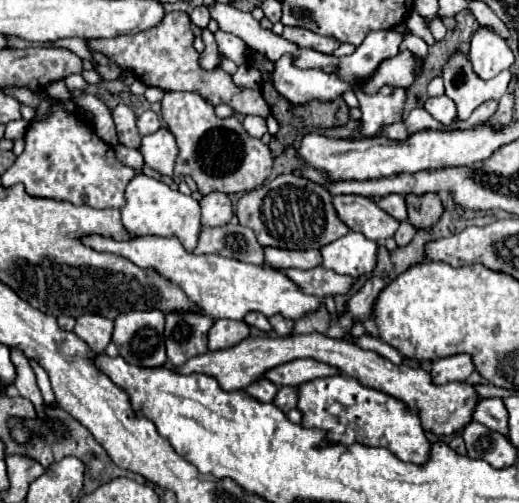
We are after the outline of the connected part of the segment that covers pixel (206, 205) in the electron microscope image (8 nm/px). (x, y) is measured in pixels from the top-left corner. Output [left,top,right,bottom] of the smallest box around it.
[200,192,232,226]

